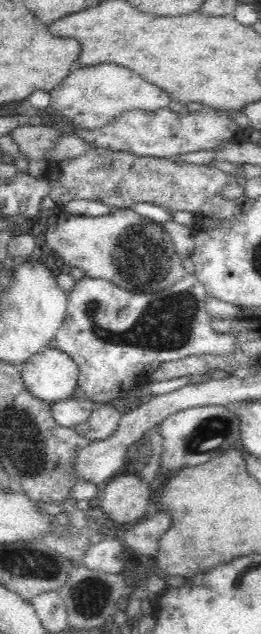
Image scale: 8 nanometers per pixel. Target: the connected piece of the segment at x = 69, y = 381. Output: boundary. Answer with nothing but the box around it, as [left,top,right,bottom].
[22,348,79,403]

